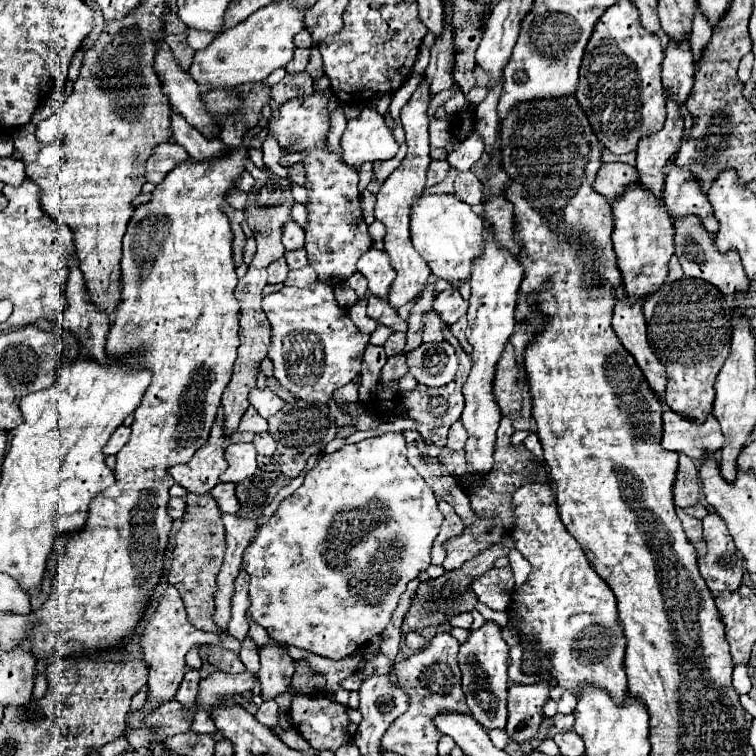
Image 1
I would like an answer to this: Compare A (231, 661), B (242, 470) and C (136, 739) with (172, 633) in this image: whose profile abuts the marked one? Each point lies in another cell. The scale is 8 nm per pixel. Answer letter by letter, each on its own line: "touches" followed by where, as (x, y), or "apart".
A: touches (225, 647)
B: apart
C: touches (138, 728)

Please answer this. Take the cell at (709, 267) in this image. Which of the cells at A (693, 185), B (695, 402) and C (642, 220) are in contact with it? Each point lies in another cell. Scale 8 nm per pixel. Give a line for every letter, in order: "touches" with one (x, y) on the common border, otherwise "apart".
A: touches (700, 218)
B: touches (711, 283)
C: touches (673, 236)

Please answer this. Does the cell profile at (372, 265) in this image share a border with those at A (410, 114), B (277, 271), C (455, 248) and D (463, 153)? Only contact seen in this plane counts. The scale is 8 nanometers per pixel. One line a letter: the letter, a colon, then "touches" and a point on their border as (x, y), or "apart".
A: touches (394, 270)
B: apart
C: apart
D: apart

